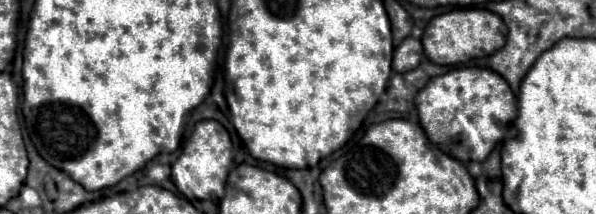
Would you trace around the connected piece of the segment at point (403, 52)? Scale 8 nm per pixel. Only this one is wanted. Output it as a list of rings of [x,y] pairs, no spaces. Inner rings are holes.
[[[408,36],[400,46],[394,49],[394,60],[392,70],[394,72],[408,72],[420,64],[422,58],[422,44],[420,40]]]

